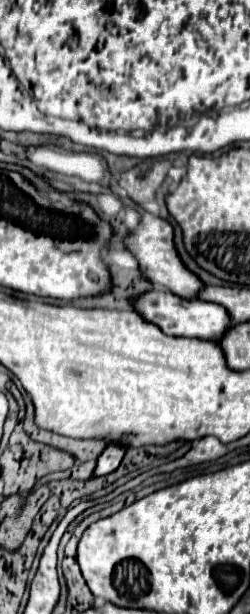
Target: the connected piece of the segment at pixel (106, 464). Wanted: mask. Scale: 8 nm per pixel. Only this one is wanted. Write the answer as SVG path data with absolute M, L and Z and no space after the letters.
M106 446L106 450L102 452L102 458L98 458L98 464L96 464L92 476L106 476L106 474L114 472L120 466L122 458L124 458L124 448Z

